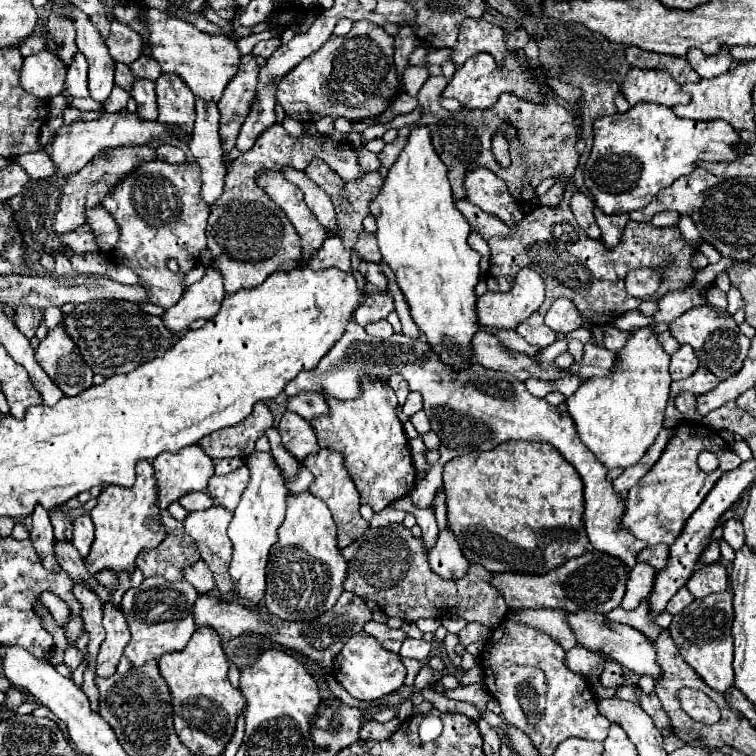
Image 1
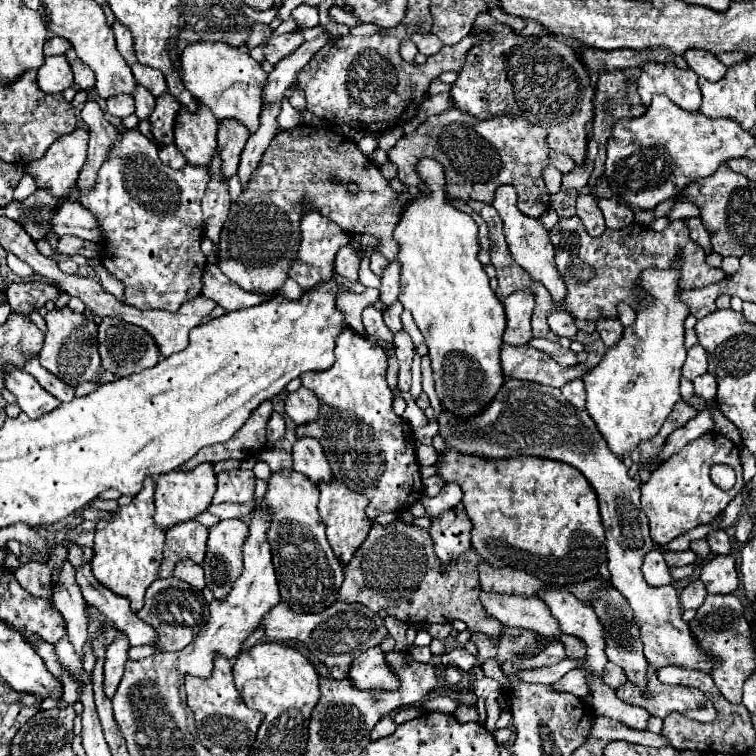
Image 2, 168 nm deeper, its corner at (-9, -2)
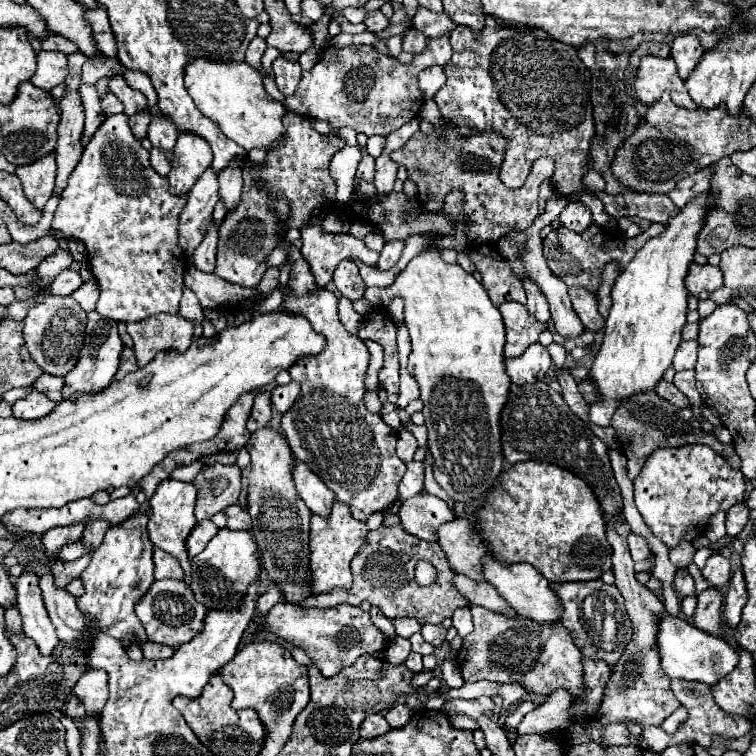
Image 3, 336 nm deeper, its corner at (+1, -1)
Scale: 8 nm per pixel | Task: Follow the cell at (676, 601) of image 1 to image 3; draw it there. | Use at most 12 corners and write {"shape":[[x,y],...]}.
{"shape":[[688,568],[676,572],[674,588],[680,598],[694,596]]}

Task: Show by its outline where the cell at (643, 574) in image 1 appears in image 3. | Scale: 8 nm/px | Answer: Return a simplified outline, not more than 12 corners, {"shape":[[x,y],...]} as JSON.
{"shape":[[628,534],[632,560],[650,556],[648,542],[642,536]]}

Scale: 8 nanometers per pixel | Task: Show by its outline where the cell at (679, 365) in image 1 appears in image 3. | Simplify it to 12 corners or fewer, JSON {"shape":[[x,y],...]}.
{"shape":[[696,340],[680,342],[674,368],[688,370],[696,364]]}

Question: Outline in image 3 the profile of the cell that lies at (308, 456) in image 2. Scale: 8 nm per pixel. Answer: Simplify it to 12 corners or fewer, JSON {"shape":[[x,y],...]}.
{"shape":[[296,460],[294,482],[310,512],[328,518],[334,492]]}

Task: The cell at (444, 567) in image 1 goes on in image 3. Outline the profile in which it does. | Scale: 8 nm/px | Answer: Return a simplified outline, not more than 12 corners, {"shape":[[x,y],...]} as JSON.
{"shape":[[416,494],[400,506],[400,526],[426,542],[454,520],[444,500]]}

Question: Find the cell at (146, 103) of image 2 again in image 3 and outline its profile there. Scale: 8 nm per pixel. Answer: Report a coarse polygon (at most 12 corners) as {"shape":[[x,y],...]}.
{"shape":[[150,112],[130,116],[130,128],[138,140],[148,136]]}

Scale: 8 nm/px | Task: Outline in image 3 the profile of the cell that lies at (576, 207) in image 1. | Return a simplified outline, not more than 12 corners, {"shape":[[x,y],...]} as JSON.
{"shape":[[570,202],[560,222],[568,230],[584,232],[592,214],[584,204]]}

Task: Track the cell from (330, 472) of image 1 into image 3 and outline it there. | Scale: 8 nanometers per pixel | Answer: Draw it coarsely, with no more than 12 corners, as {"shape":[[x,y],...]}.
{"shape":[[336,502],[310,524],[312,594],[350,590],[368,528]]}

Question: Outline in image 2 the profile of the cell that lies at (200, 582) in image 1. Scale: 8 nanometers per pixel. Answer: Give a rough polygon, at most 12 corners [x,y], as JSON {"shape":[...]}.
{"shape":[[178,561],[176,577],[196,589],[206,587],[204,569],[192,561]]}

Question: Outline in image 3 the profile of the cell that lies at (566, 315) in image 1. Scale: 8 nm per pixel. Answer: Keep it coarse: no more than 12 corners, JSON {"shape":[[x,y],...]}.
{"shape":[[522,280],[528,312],[542,324],[550,322],[550,310],[540,286]]}

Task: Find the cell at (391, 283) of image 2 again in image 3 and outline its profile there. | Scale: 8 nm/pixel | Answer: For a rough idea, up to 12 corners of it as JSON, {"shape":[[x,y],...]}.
{"shape":[[386,242],[378,268],[388,270],[398,262],[404,242]]}

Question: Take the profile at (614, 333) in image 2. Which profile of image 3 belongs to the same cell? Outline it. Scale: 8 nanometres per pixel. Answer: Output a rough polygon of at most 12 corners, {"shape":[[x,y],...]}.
{"shape":[[568,288],[572,308],[584,328],[598,332],[604,318],[596,296]]}

